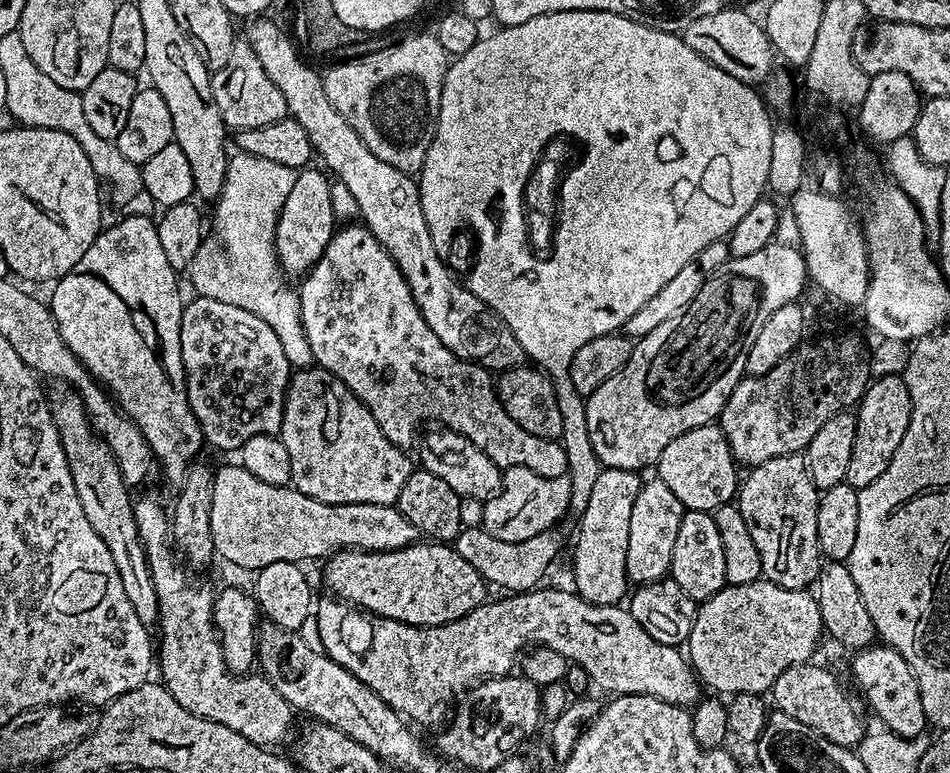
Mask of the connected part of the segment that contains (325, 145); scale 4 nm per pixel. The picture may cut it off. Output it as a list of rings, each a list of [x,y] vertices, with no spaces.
[[[256,18],[249,23],[252,25],[246,33],[248,45],[262,62],[262,68],[274,86],[278,86],[282,98],[286,98],[288,116],[296,120],[302,130],[306,130],[312,151],[321,160],[319,163],[335,177],[338,184],[340,179],[341,186],[352,195],[364,227],[374,234],[374,238],[378,238],[390,258],[394,258],[398,270],[402,270],[410,286],[410,294],[414,294],[414,302],[422,318],[426,318],[426,326],[434,330],[434,335],[442,341],[446,350],[458,358],[487,368],[493,374],[521,367],[526,357],[510,326],[506,326],[497,312],[479,300],[461,281],[459,284],[452,277],[453,269],[438,254],[434,238],[430,238],[430,226],[426,226],[426,214],[422,214],[417,177],[370,154],[366,142],[358,138],[354,126],[350,126],[350,122],[346,122],[346,118],[334,110],[330,98],[326,98],[323,75],[319,71],[316,73],[303,60],[305,57],[298,51],[289,33],[287,36],[274,21],[264,19],[268,18]]]

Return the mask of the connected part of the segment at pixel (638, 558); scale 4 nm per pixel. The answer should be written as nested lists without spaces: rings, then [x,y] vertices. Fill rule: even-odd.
[[[658,478],[645,479],[638,490],[638,498],[634,498],[634,510],[630,510],[630,542],[626,546],[626,570],[629,581],[633,585],[652,584],[655,580],[665,579],[671,573],[674,558],[674,542],[678,539],[678,526],[682,526],[682,518],[686,511],[678,497],[670,491],[670,486]]]

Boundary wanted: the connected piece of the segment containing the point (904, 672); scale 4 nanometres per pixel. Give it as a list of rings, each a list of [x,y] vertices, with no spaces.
[[[887,646],[864,648],[851,658],[856,684],[860,687],[865,702],[872,707],[873,714],[884,723],[881,725],[904,739],[923,735],[929,727],[928,715],[922,706],[922,690],[918,686],[918,678],[910,670],[906,658]]]

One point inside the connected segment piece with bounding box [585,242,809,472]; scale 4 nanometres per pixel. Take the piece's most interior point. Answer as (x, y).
(679, 376)

